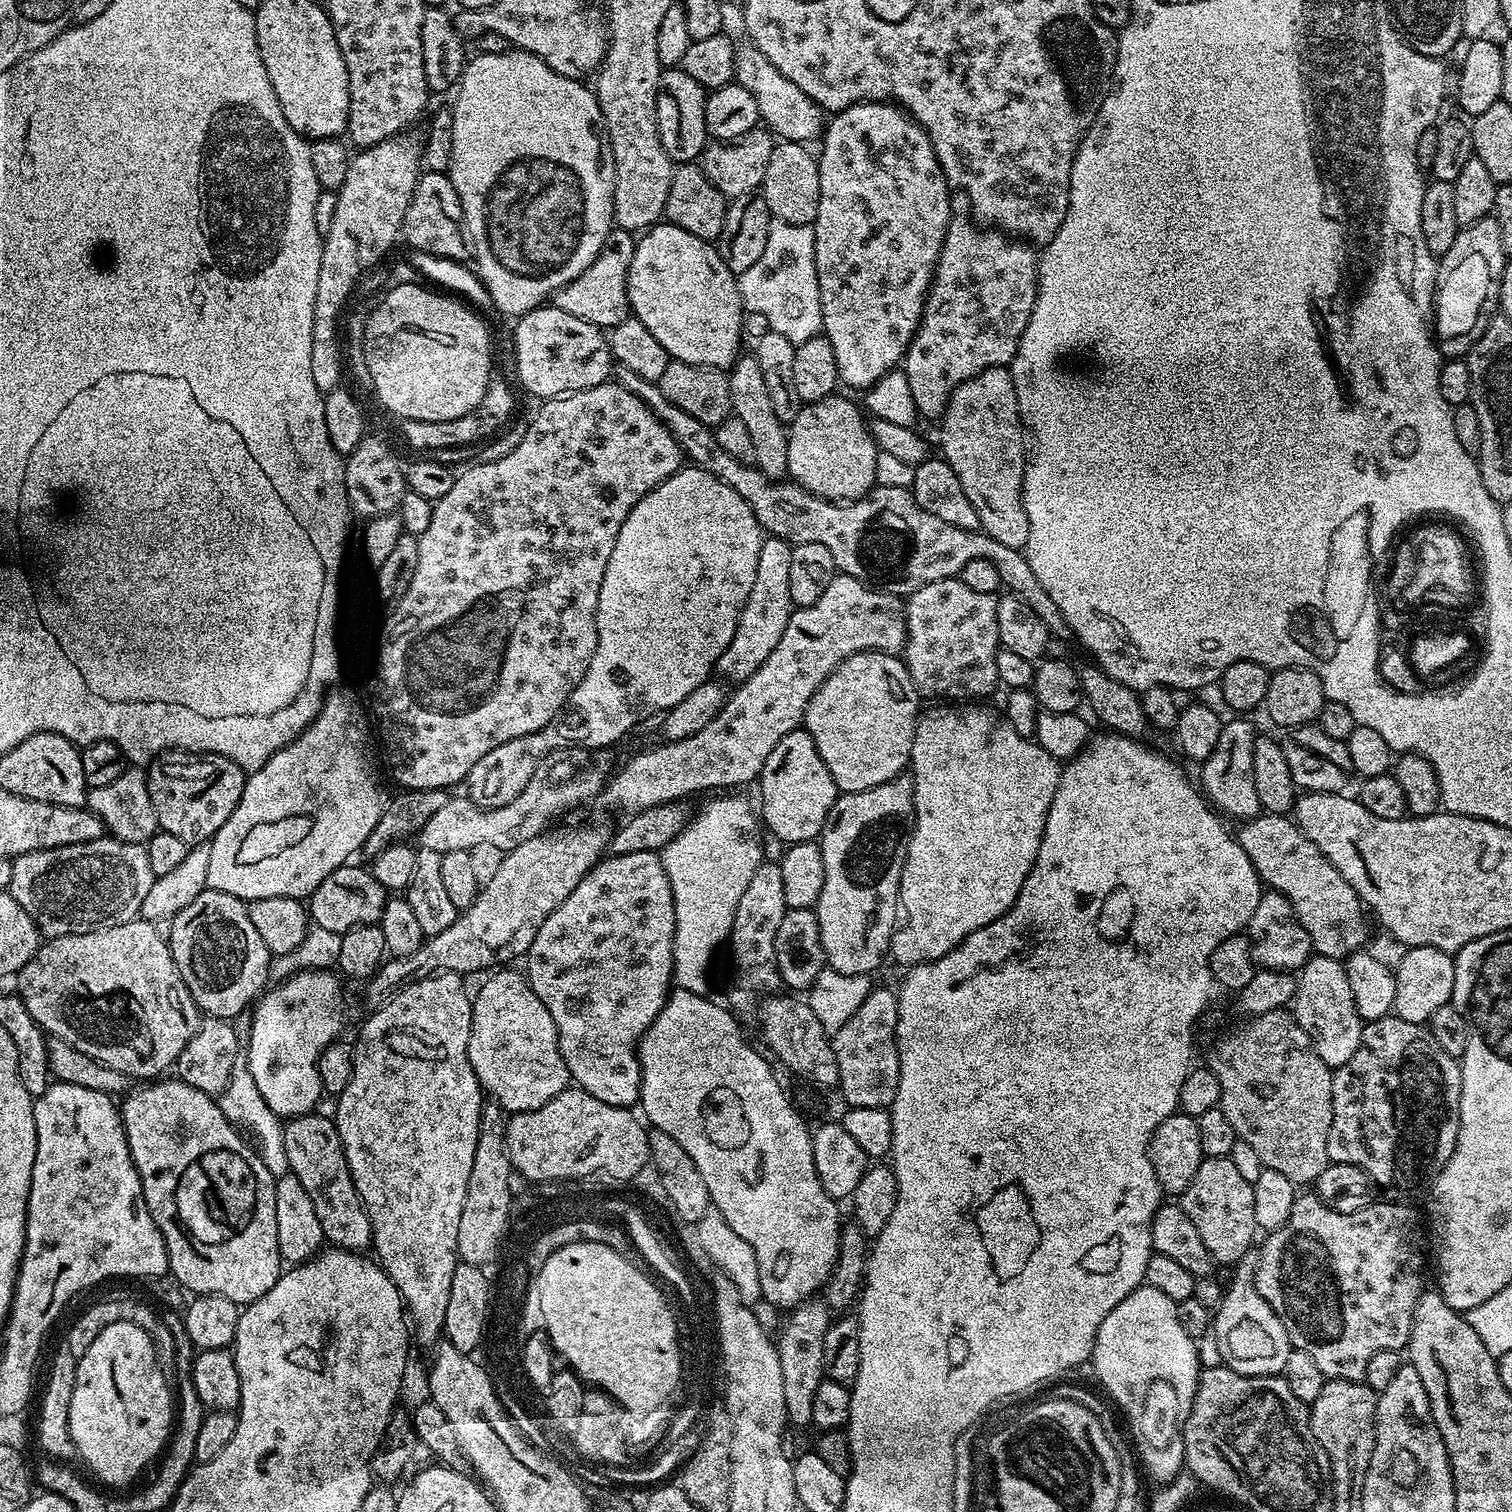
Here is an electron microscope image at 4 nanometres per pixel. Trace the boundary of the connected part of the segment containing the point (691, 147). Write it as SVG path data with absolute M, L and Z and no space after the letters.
M668 66L660 73L656 99L656 125L666 154L677 165L699 161L710 137L706 130L706 90L679 66Z

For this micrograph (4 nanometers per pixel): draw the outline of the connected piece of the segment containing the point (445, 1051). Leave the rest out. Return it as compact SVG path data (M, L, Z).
M437 972L413 984L407 984L397 996L390 998L381 1008L371 1013L372 1017L360 1028L360 1037L354 1040L352 1054L352 1073L346 1090L335 1097L336 1116L334 1123L342 1138L346 1162L354 1178L354 1186L364 1203L366 1214L372 1227L372 1248L375 1259L394 1282L404 1300L407 1315L410 1317L410 1328L414 1340L420 1344L435 1345L444 1336L446 1306L450 1303L450 1282L458 1263L458 1218L462 1218L462 1206L466 1206L466 1186L470 1186L470 1170L474 1167L474 1150L478 1146L480 1133L480 1115L486 1103L478 1078L470 1066L468 1047L470 1046L470 1026L472 1025L472 996L470 988L464 985L465 977L458 972Z

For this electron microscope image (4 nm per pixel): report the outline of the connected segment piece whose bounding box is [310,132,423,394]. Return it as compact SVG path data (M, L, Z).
M403 132L390 139L376 143L372 147L363 148L353 156L350 168L346 172L346 181L338 189L334 210L334 219L330 230L325 233L322 254L322 266L318 272L318 294L314 302L314 334L310 346L310 362L314 366L314 382L318 382L318 390L327 394L341 387L340 375L344 372L344 364L340 361L340 340L336 337L336 323L340 320L340 311L344 303L353 298L360 277L376 267L385 259L384 255L399 241L403 231L406 210L416 184L422 174L423 145L419 135L414 132Z

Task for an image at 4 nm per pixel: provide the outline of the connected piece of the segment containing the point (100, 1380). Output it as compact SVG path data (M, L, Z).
M114 1322L114 1326L106 1326L106 1330L94 1338L90 1350L77 1359L68 1425L77 1457L88 1463L91 1475L101 1485L116 1490L123 1489L120 1488L123 1484L130 1483L152 1459L155 1461L165 1451L174 1428L174 1392L158 1366L154 1342L142 1326L134 1326L134 1322Z

